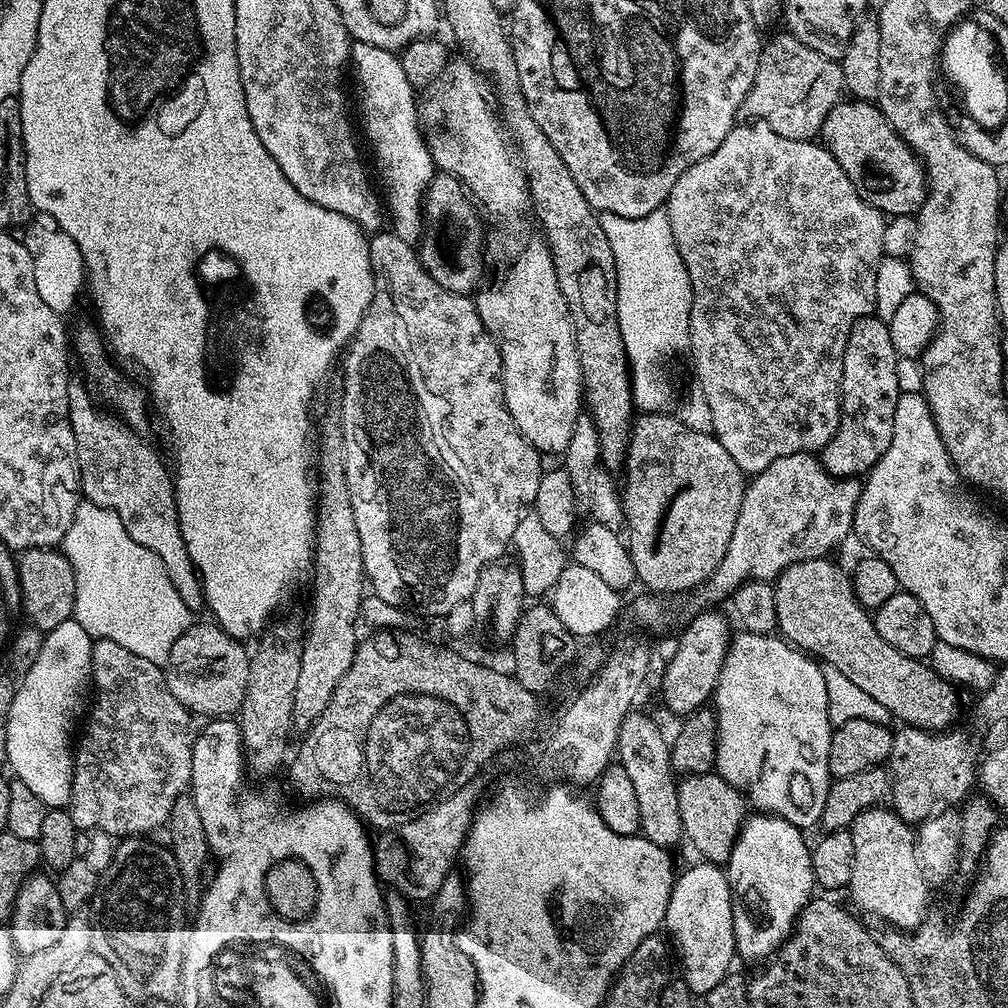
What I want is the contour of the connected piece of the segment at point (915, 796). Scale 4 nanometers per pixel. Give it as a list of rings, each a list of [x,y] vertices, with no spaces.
[[[911,726],[901,729],[893,735],[892,749],[886,761],[888,774],[892,778],[890,804],[897,816],[916,826],[941,806],[959,805],[969,795],[967,792],[972,784],[974,788],[978,780],[978,761],[982,751],[978,737],[964,737],[957,730],[937,734]]]

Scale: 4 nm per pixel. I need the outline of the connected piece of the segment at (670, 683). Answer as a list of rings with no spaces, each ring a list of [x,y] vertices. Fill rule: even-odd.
[[[700,610],[684,628],[668,665],[664,668],[664,677],[660,680],[660,692],[664,695],[664,704],[680,718],[687,717],[699,708],[705,707],[713,699],[718,682],[724,654],[728,651],[730,631],[728,620],[720,610]]]

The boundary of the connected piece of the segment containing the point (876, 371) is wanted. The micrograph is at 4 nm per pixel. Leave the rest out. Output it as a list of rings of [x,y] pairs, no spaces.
[[[873,314],[854,322],[846,338],[840,394],[844,401],[840,425],[826,447],[818,455],[831,476],[863,477],[886,454],[890,434],[894,434],[894,406],[898,406],[898,359],[888,329],[889,321]]]

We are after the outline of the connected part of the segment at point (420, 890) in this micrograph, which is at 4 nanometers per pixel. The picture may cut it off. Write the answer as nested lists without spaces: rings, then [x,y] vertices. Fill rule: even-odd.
[[[475,783],[467,784],[461,791],[454,793],[446,802],[438,802],[415,820],[400,825],[398,835],[408,851],[408,880],[402,885],[402,891],[409,901],[431,901],[440,892],[442,882],[453,871],[452,863],[457,863],[461,855],[464,839],[468,837],[468,827],[477,811]]]

